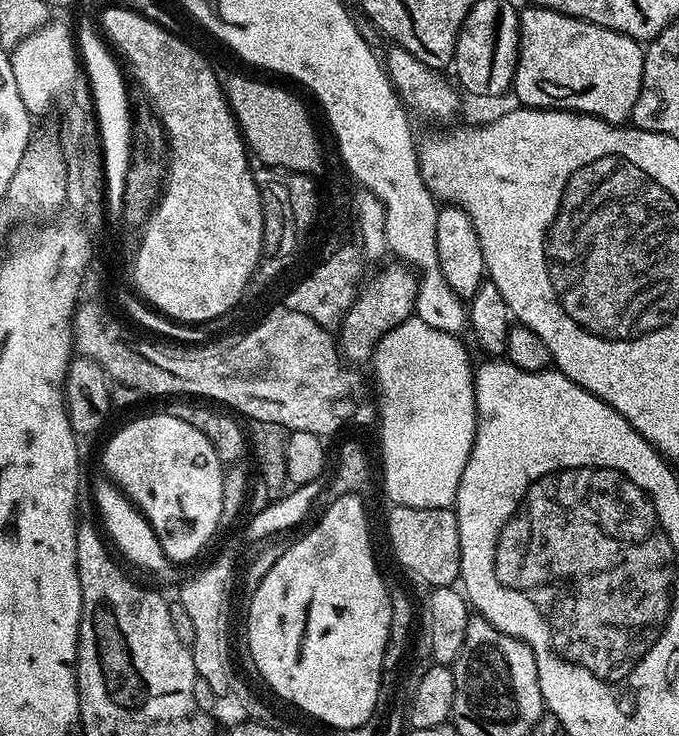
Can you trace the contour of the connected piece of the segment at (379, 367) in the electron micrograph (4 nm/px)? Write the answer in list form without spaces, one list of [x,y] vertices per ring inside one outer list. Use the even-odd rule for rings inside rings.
[[[411,318],[402,321],[394,329],[390,329],[376,344],[375,353],[370,360],[376,367],[376,384],[380,387],[380,452],[384,455],[384,492],[392,499],[393,505],[418,506],[419,508],[452,508],[456,503],[456,491],[462,478],[462,470],[466,470],[466,462],[472,453],[472,443],[476,433],[476,395],[474,394],[474,360],[468,357],[459,335],[442,330],[434,330],[434,326],[426,326],[426,322]]]

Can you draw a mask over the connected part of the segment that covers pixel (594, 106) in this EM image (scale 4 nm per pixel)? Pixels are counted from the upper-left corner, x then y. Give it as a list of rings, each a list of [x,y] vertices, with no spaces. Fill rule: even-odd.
[[[529,6],[521,7],[520,49],[516,59],[516,69],[511,91],[525,108],[556,108],[560,112],[581,112],[587,116],[597,116],[607,124],[623,125],[638,102],[642,90],[642,66],[644,48],[641,41],[630,38],[621,32],[579,20],[562,14],[558,10]]]

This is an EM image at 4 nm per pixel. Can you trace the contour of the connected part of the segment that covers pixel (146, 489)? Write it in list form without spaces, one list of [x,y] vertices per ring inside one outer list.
[[[180,414],[172,420],[160,417],[135,423],[129,419],[125,428],[118,429],[109,438],[104,448],[104,468],[108,471],[105,473],[128,495],[137,510],[152,523],[152,529],[156,531],[157,538],[162,542],[162,550],[166,550],[169,560],[190,560],[209,547],[204,538],[212,532],[216,517],[219,517],[220,472],[217,471],[215,457],[204,438],[197,435]]]

